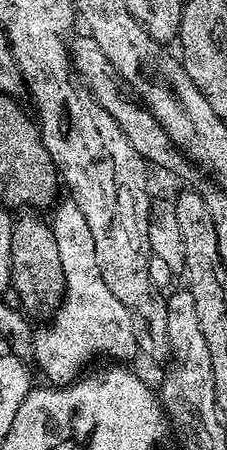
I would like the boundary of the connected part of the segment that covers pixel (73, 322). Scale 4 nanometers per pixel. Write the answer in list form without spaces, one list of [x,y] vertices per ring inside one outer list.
[[[63,199],[64,202],[54,212],[52,227],[56,246],[60,246],[60,266],[64,270],[64,282],[66,283],[61,304],[53,313],[54,321],[47,328],[34,328],[34,358],[33,363],[47,376],[49,383],[54,386],[65,386],[74,383],[83,375],[82,364],[94,360],[97,356],[111,356],[114,362],[130,362],[133,356],[139,355],[138,343],[136,342],[136,330],[132,330],[132,314],[108,290],[104,283],[104,274],[100,274],[100,266],[96,262],[96,242],[92,242],[92,230],[88,230],[88,222],[84,214],[80,214],[80,206],[72,199]]]

